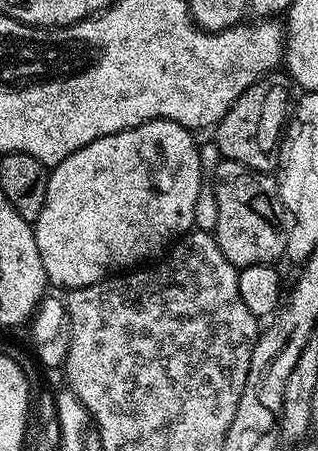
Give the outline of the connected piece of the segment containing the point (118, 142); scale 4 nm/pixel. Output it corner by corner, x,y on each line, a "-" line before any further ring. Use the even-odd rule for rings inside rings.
160,118
103,136
52,167
47,200
35,224
37,247
46,279
52,285
54,282
62,286
62,291
78,290
156,259
170,243
190,233
194,229
195,200
199,200
203,181
203,159
198,139
193,138
196,137
179,123

